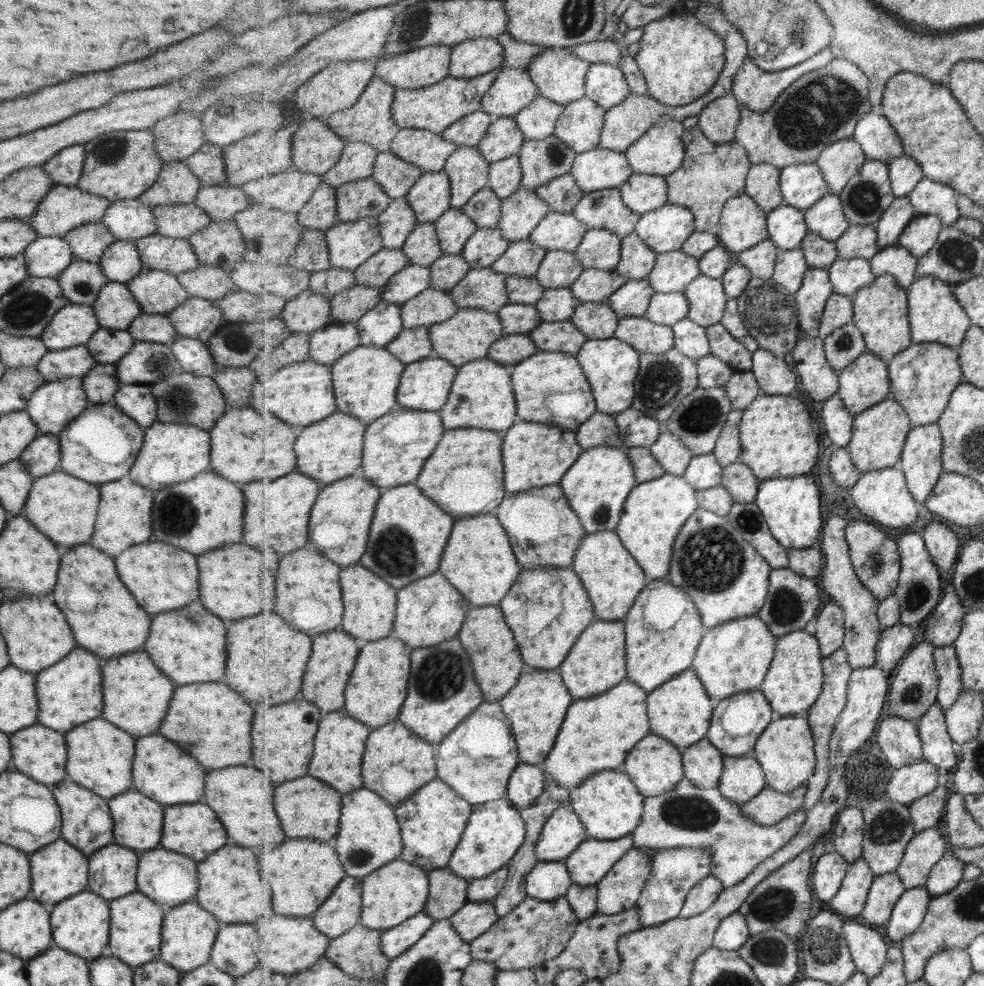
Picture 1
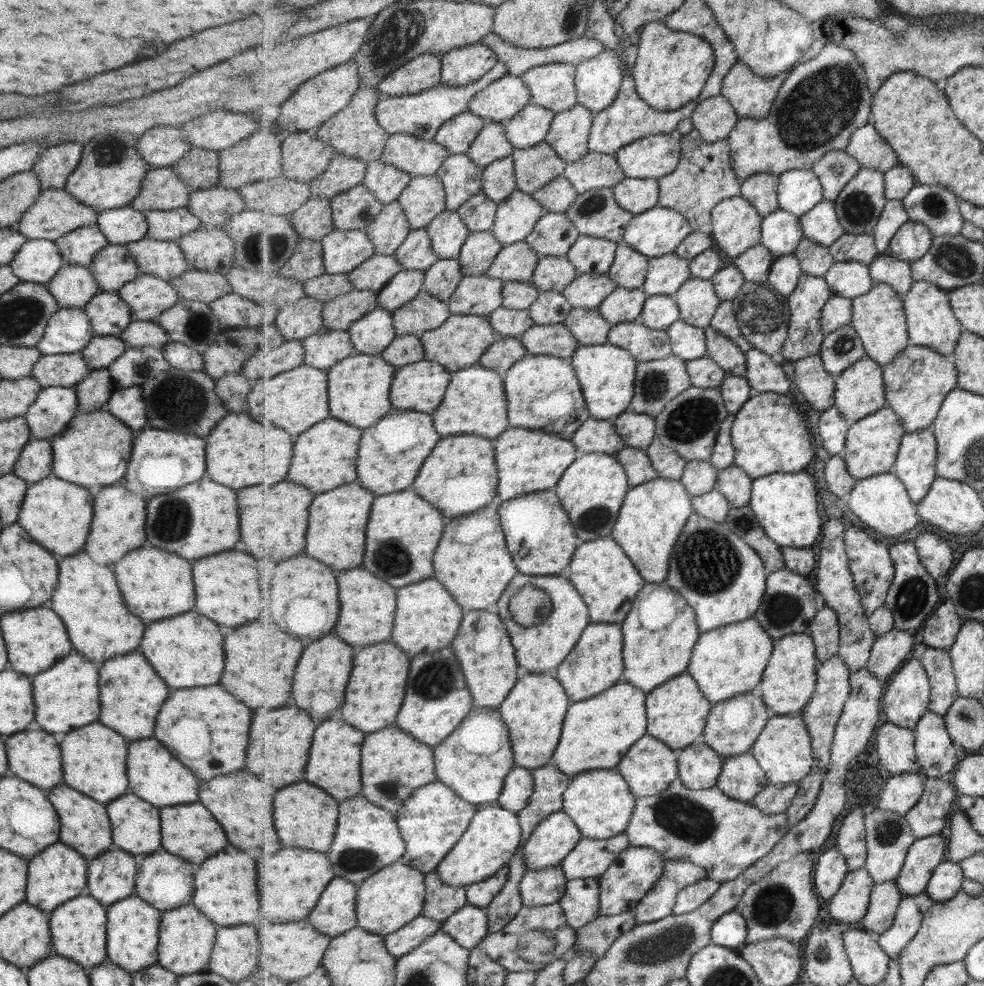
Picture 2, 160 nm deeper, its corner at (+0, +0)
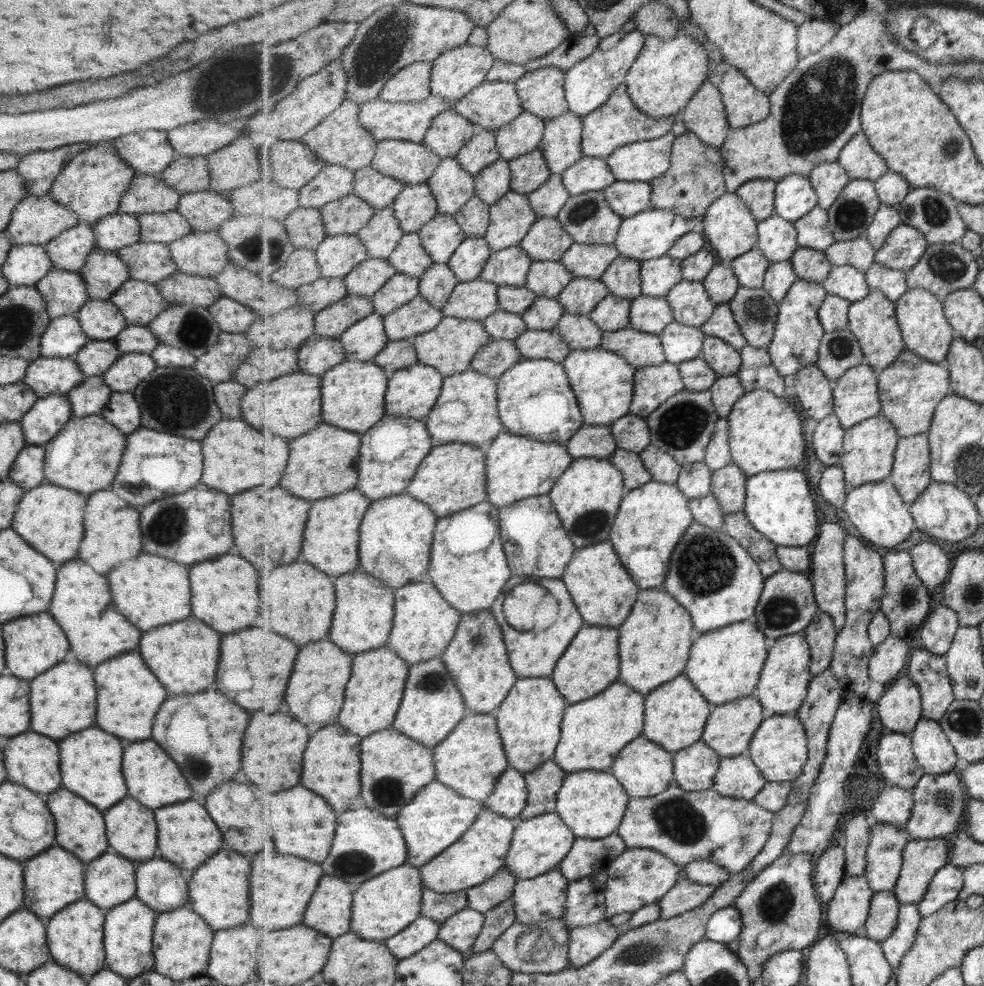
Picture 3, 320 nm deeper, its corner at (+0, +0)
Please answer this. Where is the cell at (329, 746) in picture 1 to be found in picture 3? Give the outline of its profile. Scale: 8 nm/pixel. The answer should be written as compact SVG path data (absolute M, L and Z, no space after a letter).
M344 726L321 728L309 742L303 770L303 786L322 795L338 815L361 802L362 795L362 737Z

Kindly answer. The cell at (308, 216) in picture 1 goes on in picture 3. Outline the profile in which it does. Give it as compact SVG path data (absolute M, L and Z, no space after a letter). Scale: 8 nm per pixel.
M299 207L283 220L296 249L316 249L329 236L319 208Z

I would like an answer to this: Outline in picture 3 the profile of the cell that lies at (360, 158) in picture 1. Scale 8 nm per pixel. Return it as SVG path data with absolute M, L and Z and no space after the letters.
M327 164L314 181L299 191L300 206L320 209L330 202L351 195L354 190L353 170L337 164Z

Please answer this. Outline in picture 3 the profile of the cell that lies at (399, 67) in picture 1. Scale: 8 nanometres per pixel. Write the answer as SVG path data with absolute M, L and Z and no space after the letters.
M415 62L395 74L395 77L380 90L379 98L393 103L425 100L432 94L431 74L433 73L433 63Z

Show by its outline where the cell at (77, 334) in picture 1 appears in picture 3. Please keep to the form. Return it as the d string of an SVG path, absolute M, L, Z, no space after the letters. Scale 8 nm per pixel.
M75 316L50 319L39 340L40 356L47 358L73 358L87 342Z

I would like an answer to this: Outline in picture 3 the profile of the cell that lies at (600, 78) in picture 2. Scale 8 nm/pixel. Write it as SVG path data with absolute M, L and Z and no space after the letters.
M639 29L630 32L619 31L602 39L599 48L591 56L566 72L566 99L570 104L570 112L585 118L595 110L602 109L615 90L626 83L627 76L645 45L646 34Z

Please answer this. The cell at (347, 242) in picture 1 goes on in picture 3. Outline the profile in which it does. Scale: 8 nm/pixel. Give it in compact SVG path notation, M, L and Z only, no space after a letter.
M329 235L317 248L322 277L344 278L356 266L369 259L370 253L358 235Z

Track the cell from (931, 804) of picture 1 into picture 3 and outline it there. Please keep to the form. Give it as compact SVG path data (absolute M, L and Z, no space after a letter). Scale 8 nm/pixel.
M951 771L945 774L926 774L921 778L914 791L914 811L911 815L910 821L908 822L907 829L912 834L913 838L921 840L936 839L939 836L947 836L955 830L960 830L959 824L963 820L963 814L965 814L965 806L968 806L967 794L963 790L964 782L959 780L960 776L957 773Z

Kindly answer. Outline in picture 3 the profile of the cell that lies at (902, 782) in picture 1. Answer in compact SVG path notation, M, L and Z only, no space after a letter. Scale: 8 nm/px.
M888 785L879 802L873 806L873 821L887 822L895 826L907 827L914 811L913 789L905 790L901 786Z

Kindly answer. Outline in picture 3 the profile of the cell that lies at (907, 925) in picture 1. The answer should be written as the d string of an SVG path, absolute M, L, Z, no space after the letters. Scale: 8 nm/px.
M902 903L898 916L898 928L882 942L884 953L892 967L898 968L902 958L910 952L918 937L920 922L923 919L918 904Z

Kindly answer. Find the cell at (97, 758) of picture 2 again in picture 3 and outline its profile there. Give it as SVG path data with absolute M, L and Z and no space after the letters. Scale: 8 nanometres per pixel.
M87 728L77 734L69 734L57 746L59 746L59 770L63 789L83 798L99 812L111 808L125 796L125 784L119 770L121 744L115 736L109 736L97 728Z

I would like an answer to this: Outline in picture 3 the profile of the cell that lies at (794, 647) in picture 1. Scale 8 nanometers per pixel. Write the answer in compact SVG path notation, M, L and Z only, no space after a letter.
M797 633L779 637L771 642L769 649L769 657L758 682L756 697L765 707L765 718L773 715L795 715L807 698L813 678L810 643L803 633Z

